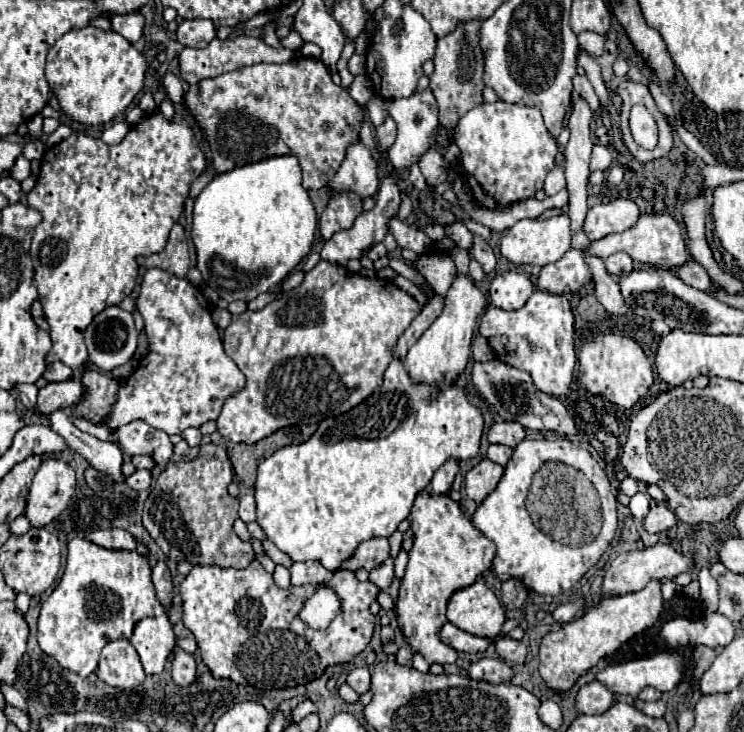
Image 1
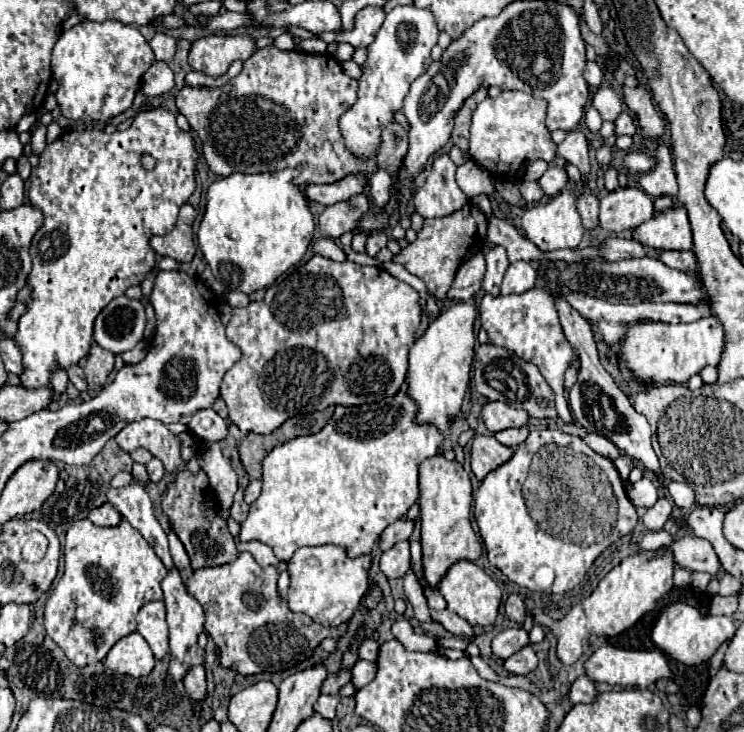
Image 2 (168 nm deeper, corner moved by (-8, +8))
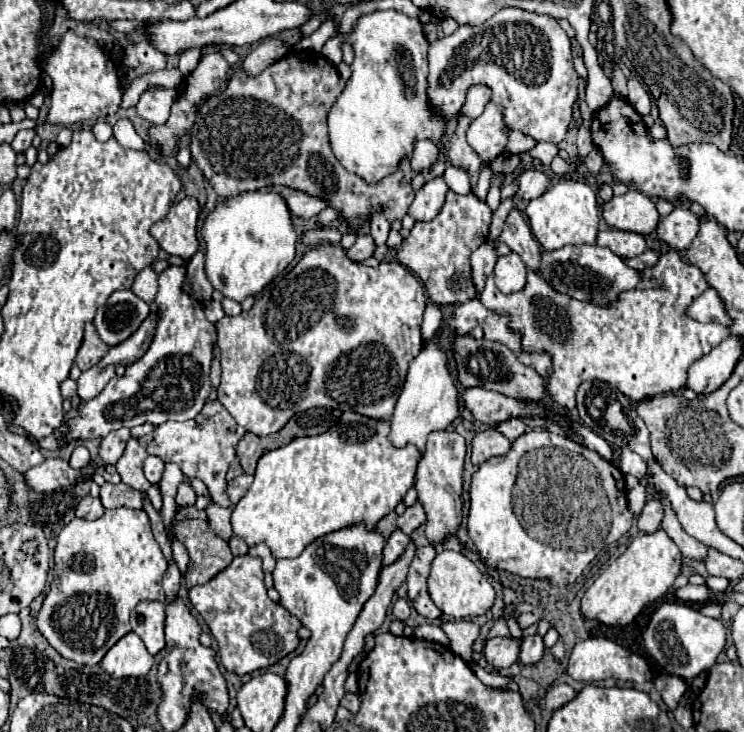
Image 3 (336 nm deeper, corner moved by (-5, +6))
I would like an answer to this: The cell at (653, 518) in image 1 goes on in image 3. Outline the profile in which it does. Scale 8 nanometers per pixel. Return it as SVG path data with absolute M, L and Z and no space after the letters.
M648 498L644 510L638 516L638 530L652 534L660 530L660 522L662 522L662 504L658 504L658 500L654 498Z

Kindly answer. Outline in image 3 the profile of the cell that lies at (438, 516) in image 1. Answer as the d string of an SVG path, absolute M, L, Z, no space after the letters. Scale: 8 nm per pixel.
M432 432L426 444L426 452L422 454L416 470L414 488L418 490L418 502L426 512L426 538L432 546L442 544L444 540L454 536L462 524L462 468L464 468L466 444L458 432Z

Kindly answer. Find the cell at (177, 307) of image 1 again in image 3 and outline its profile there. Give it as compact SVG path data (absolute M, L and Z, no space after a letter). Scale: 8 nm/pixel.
M168 266L159 274L155 297L158 326L148 352L126 366L124 376L114 376L96 398L80 404L78 412L64 422L68 432L62 436L62 446L76 440L104 438L122 426L134 428L144 422L158 426L168 420L186 422L200 414L210 396L210 366L218 336L202 304L184 290L185 278L184 266Z

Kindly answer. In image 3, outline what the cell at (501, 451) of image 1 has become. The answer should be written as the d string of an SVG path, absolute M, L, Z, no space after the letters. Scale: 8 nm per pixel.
M510 418L510 420L502 422L502 424L498 424L496 430L498 430L502 436L506 436L510 442L514 442L518 436L522 436L522 434L526 432L526 424L524 424L520 418Z

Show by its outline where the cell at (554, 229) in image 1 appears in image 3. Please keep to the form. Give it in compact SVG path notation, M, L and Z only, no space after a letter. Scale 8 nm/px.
M562 180L548 188L540 198L526 204L526 218L534 238L544 250L560 250L566 244L592 244L598 234L598 202L594 190L578 180Z

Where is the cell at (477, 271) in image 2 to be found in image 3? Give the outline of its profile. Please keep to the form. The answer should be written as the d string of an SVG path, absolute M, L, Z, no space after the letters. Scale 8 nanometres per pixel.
M488 242L482 244L478 250L472 252L472 256L470 256L470 264L472 264L472 282L474 282L478 294L480 294L482 288L484 288L486 276L494 270L496 260L498 260L496 250L494 250Z

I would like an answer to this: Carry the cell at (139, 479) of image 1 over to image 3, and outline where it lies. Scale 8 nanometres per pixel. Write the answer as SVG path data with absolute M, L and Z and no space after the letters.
M148 456L146 460L144 460L144 474L146 474L146 478L148 478L148 482L160 482L160 478L162 478L162 472L164 472L164 462L162 462L162 458L158 458L158 456Z

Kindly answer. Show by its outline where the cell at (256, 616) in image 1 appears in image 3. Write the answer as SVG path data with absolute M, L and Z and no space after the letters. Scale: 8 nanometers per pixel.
M248 554L236 556L232 564L210 582L192 586L188 590L188 598L208 624L214 640L218 642L220 662L230 672L244 676L254 670L268 668L298 648L298 628L302 622L268 598L260 558L252 558Z

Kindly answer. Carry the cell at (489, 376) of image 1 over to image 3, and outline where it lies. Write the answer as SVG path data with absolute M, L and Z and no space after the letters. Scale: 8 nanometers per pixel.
M470 334L466 336L460 336L454 344L452 344L452 358L454 358L454 364L456 364L456 374L458 374L458 380L466 386L466 388L486 388L486 390L494 390L494 392L500 392L504 396L510 396L514 400L524 400L524 402L544 402L544 398L548 396L546 394L546 386L544 386L544 380L540 378L540 374L522 364L514 352L510 352L510 348L506 348L504 344L500 342L492 342L492 340L474 340Z

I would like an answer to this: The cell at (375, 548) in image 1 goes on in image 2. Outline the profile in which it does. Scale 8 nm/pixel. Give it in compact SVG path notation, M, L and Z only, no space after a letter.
M401 518L397 522L393 522L391 526L387 526L381 534L381 550L389 550L393 544L401 542L401 540L409 540L409 536L413 534L415 530L415 520L407 520L407 518Z

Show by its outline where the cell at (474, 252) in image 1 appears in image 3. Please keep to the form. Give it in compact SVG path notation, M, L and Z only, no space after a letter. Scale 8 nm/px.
M670 250L660 254L658 264L644 270L642 274L654 276L654 280L662 284L662 288L626 292L626 296L622 296L622 300L618 300L618 304L612 304L610 308L594 308L594 304L570 300L570 296L562 296L560 292L552 290L538 274L534 274L534 288L528 288L528 294L514 296L502 294L494 284L494 276L488 276L486 288L478 298L486 308L510 316L510 324L514 324L514 328L522 332L522 344L526 344L526 348L534 348L536 352L550 352L554 364L552 376L548 380L548 394L560 408L574 412L576 388L582 380L604 380L616 386L624 396L634 402L664 392L678 392L688 380L690 364L706 356L714 346L722 342L720 324L700 324L686 316L686 308L708 288L700 268L680 260L678 252Z

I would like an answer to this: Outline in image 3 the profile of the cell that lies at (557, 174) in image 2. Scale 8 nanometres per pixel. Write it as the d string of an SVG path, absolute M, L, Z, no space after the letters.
M524 170L518 174L518 198L534 200L546 192L550 184L550 178L540 170Z

